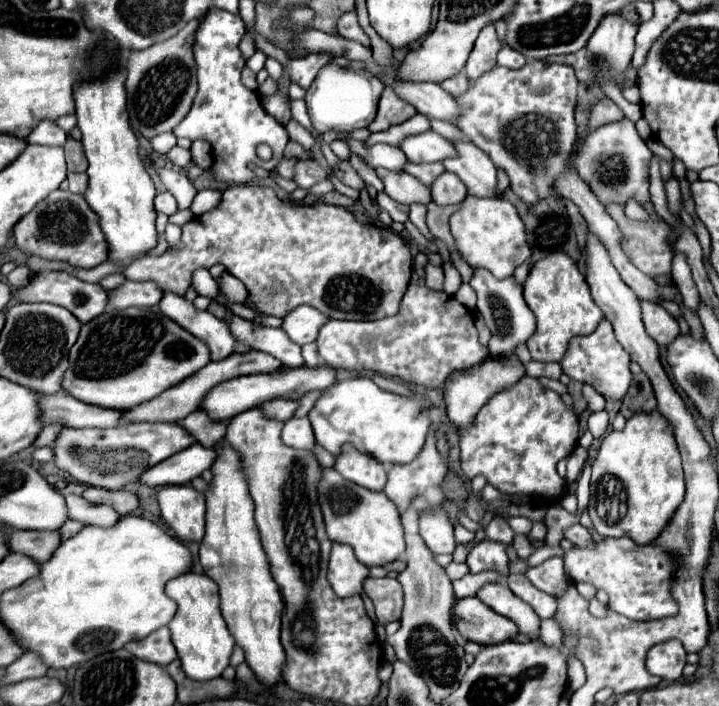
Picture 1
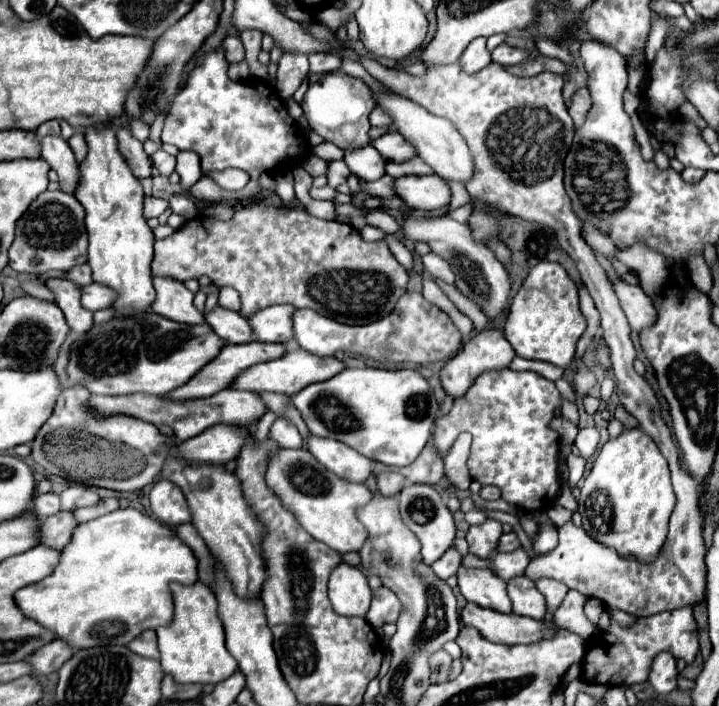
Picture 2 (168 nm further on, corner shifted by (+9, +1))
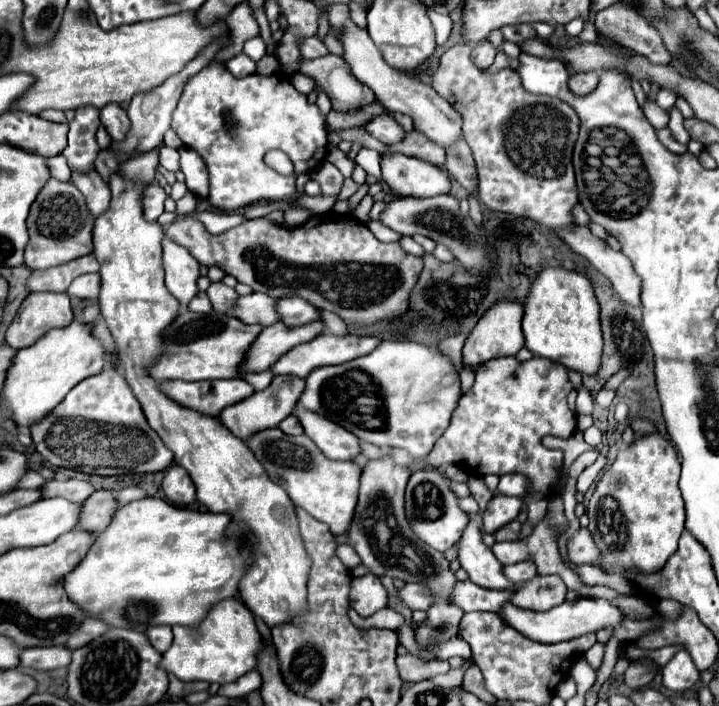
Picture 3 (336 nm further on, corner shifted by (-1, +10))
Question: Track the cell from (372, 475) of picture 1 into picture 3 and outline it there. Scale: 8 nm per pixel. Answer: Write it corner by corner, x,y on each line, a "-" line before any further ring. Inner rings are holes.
297,408
297,418
305,430
305,434
315,442
315,446
331,460
353,460
359,450
359,438
345,430
343,426
315,414
311,410

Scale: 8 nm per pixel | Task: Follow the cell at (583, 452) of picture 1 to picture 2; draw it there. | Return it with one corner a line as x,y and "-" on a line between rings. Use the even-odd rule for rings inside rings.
583,427
583,429
579,429
575,445
577,445
579,455
583,459
589,459
595,453
597,443
599,443
599,431
597,431
597,427

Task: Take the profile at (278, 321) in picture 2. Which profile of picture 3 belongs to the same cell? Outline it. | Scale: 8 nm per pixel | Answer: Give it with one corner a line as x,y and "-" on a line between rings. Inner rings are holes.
259,292
239,296
235,300
235,310
231,310
231,314
235,314
235,318
239,318
241,322
247,322
247,324
271,326
279,320
279,314
275,310
275,300
271,300
267,294
259,294

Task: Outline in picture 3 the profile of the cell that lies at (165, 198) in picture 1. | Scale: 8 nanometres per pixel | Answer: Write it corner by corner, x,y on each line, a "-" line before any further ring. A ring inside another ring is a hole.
149,184
145,186
143,190
143,200
141,200
141,206
143,206
143,218
147,218
149,222
155,222
161,214
163,214
163,204
165,204
165,190
157,184

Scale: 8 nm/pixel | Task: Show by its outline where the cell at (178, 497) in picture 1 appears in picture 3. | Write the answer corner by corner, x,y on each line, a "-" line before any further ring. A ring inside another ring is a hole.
177,464
169,466
165,470
161,488
163,488
167,500
177,506
189,506
195,502
195,484
189,478
187,470
183,470
183,466
177,466

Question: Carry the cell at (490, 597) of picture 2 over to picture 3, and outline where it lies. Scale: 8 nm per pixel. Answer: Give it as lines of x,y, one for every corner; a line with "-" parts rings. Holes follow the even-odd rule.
469,520
463,536
457,542
457,560
469,574
469,580
491,590
513,588
503,576
503,566
481,540
483,532
475,520

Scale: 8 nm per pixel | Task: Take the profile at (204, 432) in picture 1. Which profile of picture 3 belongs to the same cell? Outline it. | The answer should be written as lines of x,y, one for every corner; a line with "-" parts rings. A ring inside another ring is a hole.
243,378
197,382
175,380
163,382
161,388
175,402
209,416
219,416
223,408
253,394
253,386
249,386

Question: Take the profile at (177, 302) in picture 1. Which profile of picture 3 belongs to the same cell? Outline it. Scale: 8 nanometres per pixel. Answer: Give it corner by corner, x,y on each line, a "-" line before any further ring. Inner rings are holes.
163,238
163,270
165,270
165,286
179,300
181,306
187,306
189,300
199,292
199,262
185,250
183,246
171,242
171,238

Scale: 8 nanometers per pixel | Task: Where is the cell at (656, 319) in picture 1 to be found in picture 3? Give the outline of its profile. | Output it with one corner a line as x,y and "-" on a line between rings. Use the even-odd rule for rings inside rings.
579,224
571,226
571,230
555,230
555,234
559,234
571,246
573,252
587,258
595,270
607,276
619,298
623,298
623,302
631,306
641,304
641,280
635,274
631,262
621,252
611,250
601,238
593,236
589,228

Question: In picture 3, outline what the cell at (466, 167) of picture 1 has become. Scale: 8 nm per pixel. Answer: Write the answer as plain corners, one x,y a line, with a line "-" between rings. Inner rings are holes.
349,20
341,28
341,32
337,34
337,40
343,46
343,56
341,58
347,60
347,64
351,66
351,72
355,74
355,78
359,82
367,84
375,92
377,100
389,112
401,112
401,114
411,116
413,122
415,122
415,128
421,130
423,134
427,134
431,140
435,140
443,148
455,144
463,136
463,132
461,132
461,124
463,124
461,114
457,110
453,110
453,106
445,98
441,98
431,86
423,84
421,80
417,80
411,74
399,72
393,66
389,66
383,60
379,48
373,44
373,40
371,40
371,36
367,34
365,28
361,28
361,26
357,26
355,22

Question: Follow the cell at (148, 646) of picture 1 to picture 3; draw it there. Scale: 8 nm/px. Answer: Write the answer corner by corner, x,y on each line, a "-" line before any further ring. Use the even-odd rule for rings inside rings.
151,626
151,630
145,630
145,634
153,644
153,648
161,654
171,646
171,640
173,640
171,626

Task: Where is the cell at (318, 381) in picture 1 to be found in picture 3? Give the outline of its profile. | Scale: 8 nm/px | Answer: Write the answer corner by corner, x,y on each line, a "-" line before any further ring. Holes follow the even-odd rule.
323,332
315,340
311,340
307,344
299,344
291,352
283,354
283,358
279,358
279,362
271,370
273,370
273,374
293,374
293,376
299,376
299,378
307,378
307,374
313,368
343,364
343,362
349,362
349,360
355,360
359,356
369,354
379,346
379,342
381,342
381,336
357,336
357,334
335,336
331,332

